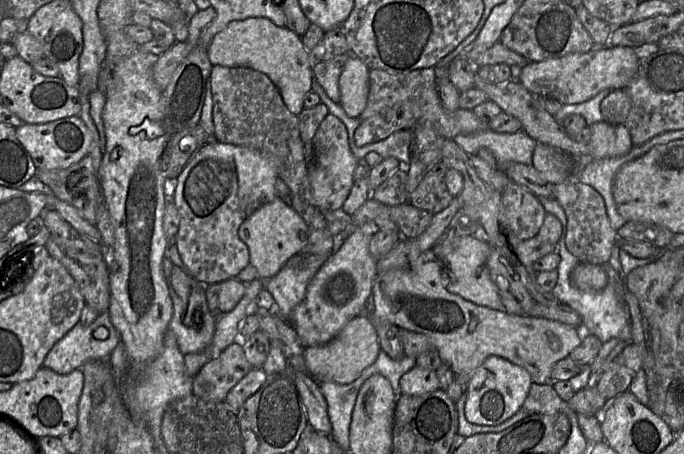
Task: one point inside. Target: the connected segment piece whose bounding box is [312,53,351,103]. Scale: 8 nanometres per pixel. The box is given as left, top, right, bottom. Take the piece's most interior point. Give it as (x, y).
(327, 72)

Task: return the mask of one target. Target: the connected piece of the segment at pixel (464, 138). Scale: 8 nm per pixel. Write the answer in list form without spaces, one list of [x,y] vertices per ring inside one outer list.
[[[490,129],[472,134],[458,134],[453,140],[469,155],[481,148],[488,149],[496,158],[499,168],[508,162],[533,164],[533,152],[538,141],[524,130],[514,133],[497,133]]]

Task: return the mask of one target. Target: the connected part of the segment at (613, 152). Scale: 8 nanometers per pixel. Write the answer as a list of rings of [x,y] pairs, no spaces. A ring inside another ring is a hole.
[[[604,120],[590,126],[590,159],[621,157],[634,147],[625,124],[611,124]]]

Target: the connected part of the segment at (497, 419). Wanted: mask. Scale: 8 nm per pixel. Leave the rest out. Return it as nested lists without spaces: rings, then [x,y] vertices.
[[[489,356],[469,379],[464,407],[466,419],[478,425],[497,425],[504,422],[522,407],[531,383],[531,376],[525,368],[503,357]]]

